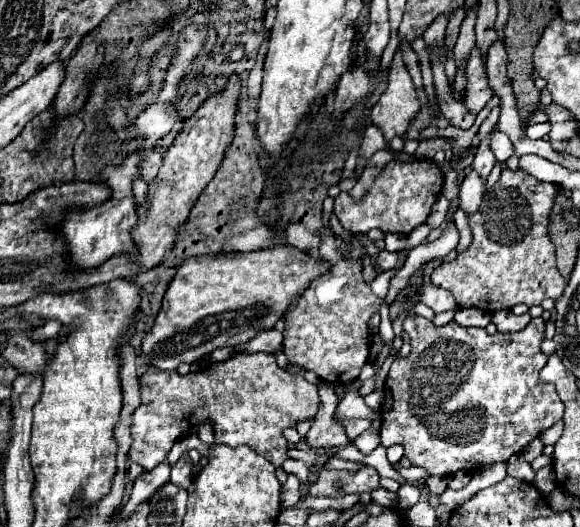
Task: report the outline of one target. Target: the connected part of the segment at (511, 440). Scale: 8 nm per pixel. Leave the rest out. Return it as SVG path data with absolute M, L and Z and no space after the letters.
M407 316L403 322L403 330L409 334L411 338L411 354L407 358L399 358L391 364L389 376L387 376L387 388L385 388L385 404L383 404L383 424L381 424L381 444L385 448L393 446L393 444L403 444L405 448L405 456L413 462L413 466L421 466L425 468L431 476L451 476L457 470L477 470L479 466L489 466L493 462L501 462L507 460L511 454L521 452L529 440L537 438L543 430L547 430L549 426L553 426L555 422L559 422L563 418L563 402L559 398L559 394L555 392L553 384L543 384L539 380L539 370L545 366L547 356L541 352L539 344L543 340L543 328L545 322L543 318L537 318L521 332L495 332L493 336L489 336L483 328L463 328L457 322L449 322L445 326L435 326L431 320L425 320L423 316Z

